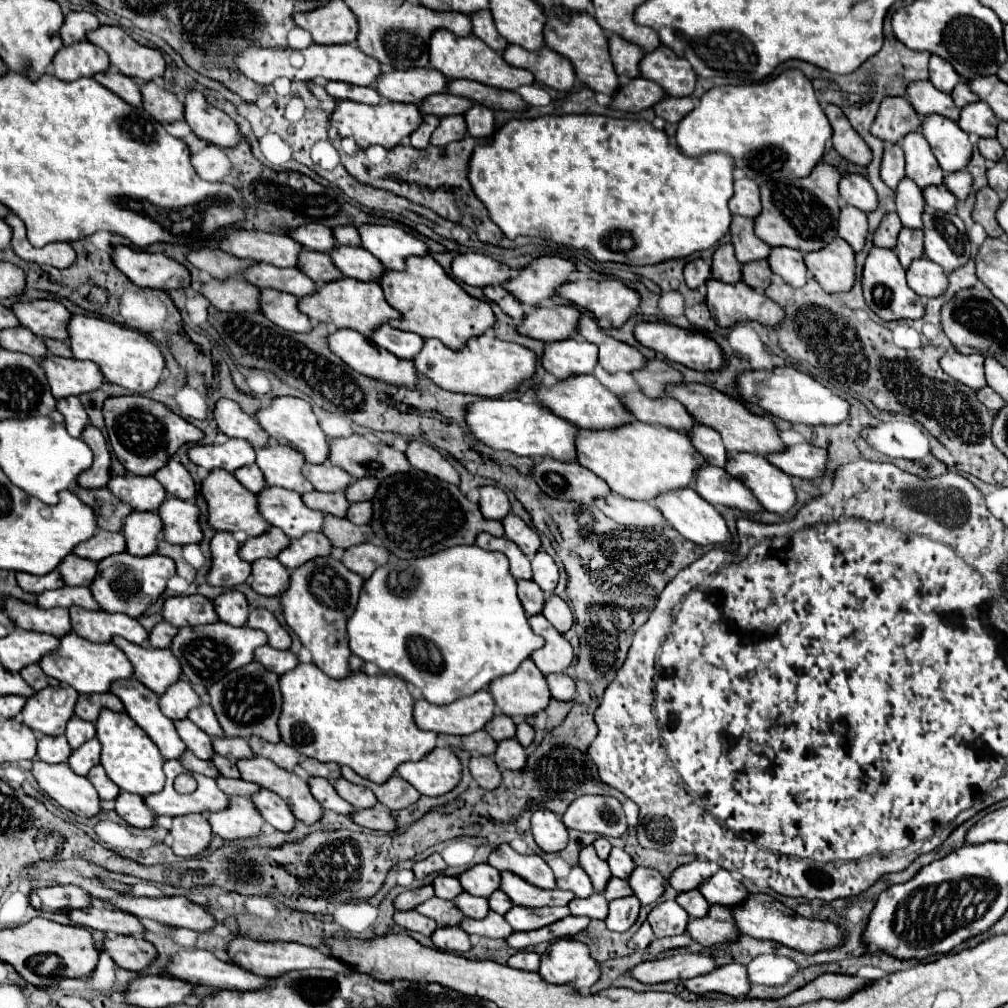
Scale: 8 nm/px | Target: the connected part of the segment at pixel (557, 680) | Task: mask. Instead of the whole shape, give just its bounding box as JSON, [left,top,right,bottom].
[546,673,576,701]

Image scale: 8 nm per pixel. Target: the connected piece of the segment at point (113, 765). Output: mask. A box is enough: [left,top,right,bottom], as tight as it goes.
[96,709,166,797]

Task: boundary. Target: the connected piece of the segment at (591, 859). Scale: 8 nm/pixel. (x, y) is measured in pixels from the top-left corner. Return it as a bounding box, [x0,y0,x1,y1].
[580,847,612,893]

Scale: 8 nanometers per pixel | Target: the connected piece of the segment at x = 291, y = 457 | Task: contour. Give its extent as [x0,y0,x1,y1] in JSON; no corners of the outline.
[256,441,314,495]

